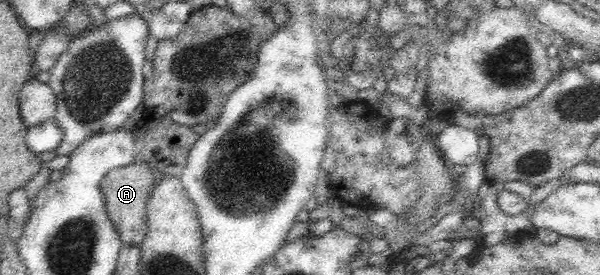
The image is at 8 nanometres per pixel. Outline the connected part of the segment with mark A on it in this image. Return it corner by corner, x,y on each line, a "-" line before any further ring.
136,162
114,168
102,177
100,186
106,200
106,211
123,243
141,246
144,242
148,230
148,202
158,178
157,173
147,165
147,162
140,162
140,164

